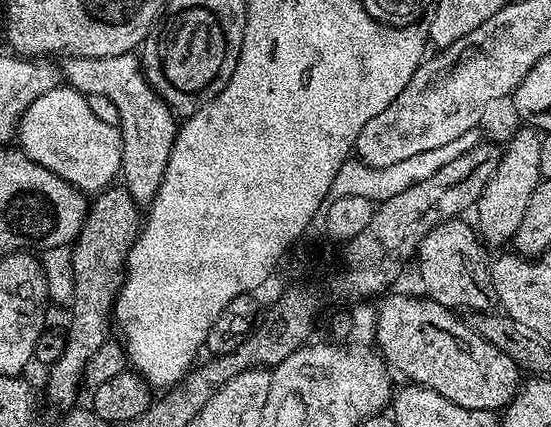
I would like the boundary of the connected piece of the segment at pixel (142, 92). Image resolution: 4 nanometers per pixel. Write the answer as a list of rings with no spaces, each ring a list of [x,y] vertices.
[[[134,52],[116,54],[108,58],[72,56],[61,65],[65,83],[83,96],[104,94],[120,114],[118,131],[122,133],[122,171],[120,180],[139,206],[149,206],[160,190],[164,170],[168,166],[168,154],[172,154],[179,121],[173,110],[161,100],[148,82],[141,59]]]

